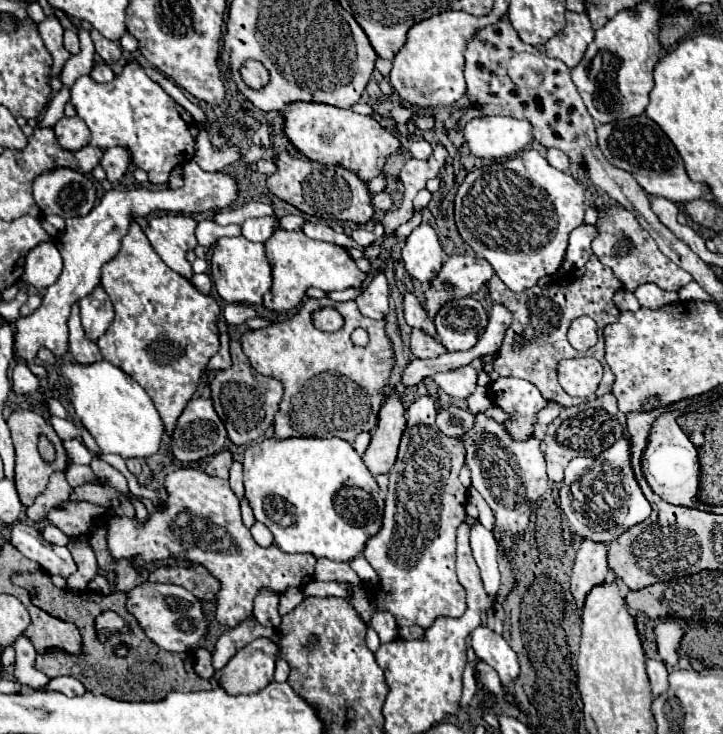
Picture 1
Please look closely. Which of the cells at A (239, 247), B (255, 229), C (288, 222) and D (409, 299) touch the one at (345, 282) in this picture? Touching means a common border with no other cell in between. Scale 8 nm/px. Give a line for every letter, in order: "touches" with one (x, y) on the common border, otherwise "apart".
A: touches (271, 271)
B: touches (271, 236)
C: touches (289, 230)
D: apart

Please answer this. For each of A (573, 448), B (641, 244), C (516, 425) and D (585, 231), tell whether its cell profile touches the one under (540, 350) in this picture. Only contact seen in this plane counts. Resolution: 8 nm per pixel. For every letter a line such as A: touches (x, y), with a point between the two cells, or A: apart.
A: touches (603, 394)
B: touches (610, 268)
C: touches (530, 382)
D: touches (580, 267)

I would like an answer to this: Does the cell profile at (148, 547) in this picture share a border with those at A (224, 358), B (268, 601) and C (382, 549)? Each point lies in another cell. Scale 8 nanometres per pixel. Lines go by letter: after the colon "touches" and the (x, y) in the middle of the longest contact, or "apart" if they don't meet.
A: apart
B: touches (258, 591)
C: touches (314, 567)

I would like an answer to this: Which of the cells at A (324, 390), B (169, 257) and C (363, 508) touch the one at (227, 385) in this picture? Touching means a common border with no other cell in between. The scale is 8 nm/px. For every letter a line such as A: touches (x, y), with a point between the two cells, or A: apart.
A: touches (265, 375)
B: apart
C: touches (255, 441)

